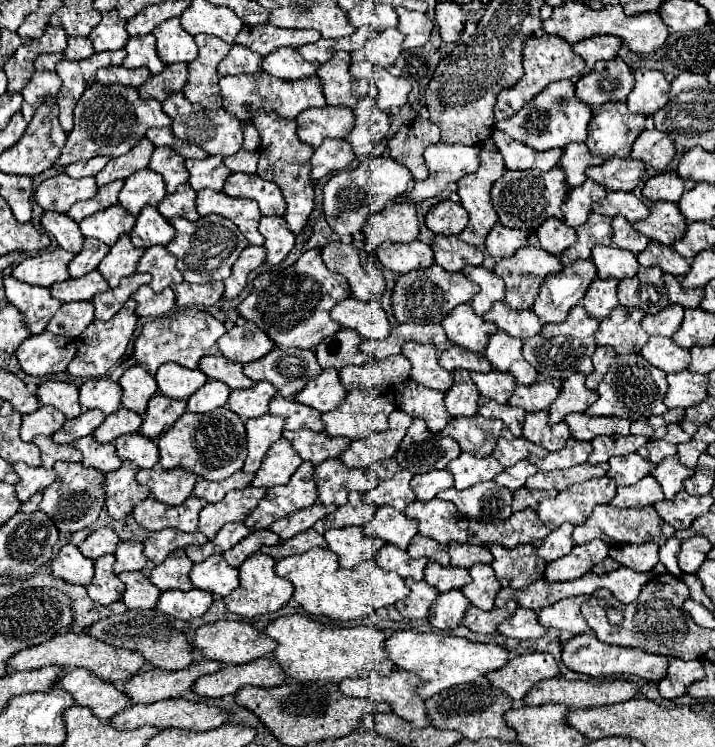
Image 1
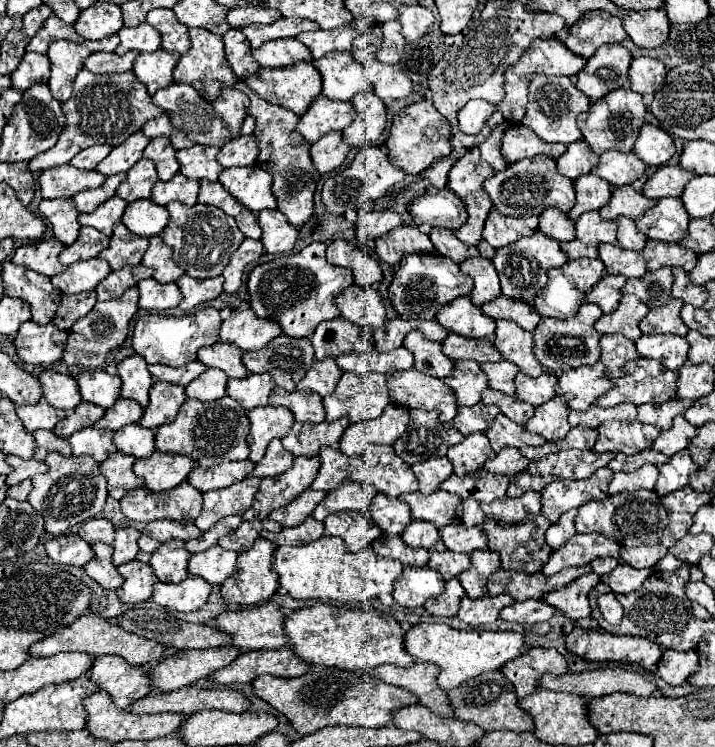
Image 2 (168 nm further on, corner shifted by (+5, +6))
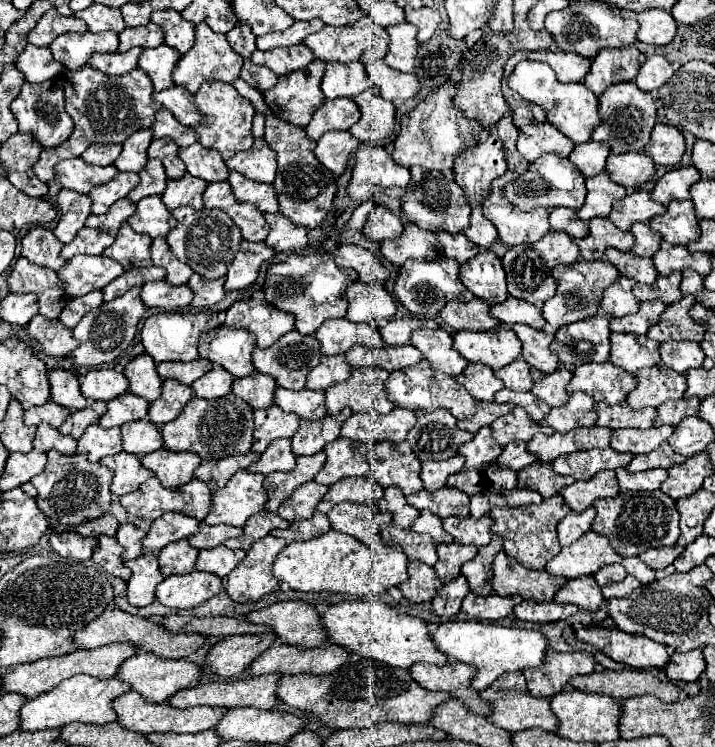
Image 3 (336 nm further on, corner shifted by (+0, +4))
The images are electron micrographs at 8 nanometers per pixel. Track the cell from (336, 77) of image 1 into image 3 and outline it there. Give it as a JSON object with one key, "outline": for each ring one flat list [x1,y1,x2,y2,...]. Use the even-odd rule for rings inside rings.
{"outline":[[362,62,354,64,326,64,326,72,322,78,322,92,328,100,332,98,354,98,358,92,370,88,370,78,366,76,366,66]]}

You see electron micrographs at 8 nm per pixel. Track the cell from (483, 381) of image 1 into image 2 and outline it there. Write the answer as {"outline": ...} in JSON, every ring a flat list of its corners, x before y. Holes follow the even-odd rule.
{"outline":[[501,360,501,362,495,362,495,364,481,364,481,370,487,374,489,386,493,390,499,390,503,394,515,394,513,378,519,370,513,362]]}

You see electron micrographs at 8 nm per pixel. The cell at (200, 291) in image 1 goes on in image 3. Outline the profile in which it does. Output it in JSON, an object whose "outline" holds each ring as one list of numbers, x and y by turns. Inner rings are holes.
{"outline":[[192,274,188,280,188,286,194,292,194,300,192,300,192,308,210,308,214,304,218,304,224,296,224,278,218,280,206,280,200,274]]}

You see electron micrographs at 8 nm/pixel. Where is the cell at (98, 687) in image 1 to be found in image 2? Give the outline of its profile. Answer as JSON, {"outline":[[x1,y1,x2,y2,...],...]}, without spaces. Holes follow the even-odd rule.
{"outline":[[97,656,89,670,89,680,107,692,117,708,127,708,151,692,147,672,129,666,117,656]]}

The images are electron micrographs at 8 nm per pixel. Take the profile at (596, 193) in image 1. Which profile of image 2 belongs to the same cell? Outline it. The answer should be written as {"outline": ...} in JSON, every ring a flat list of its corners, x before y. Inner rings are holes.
{"outline":[[587,174,575,180,575,192,577,192,577,202,567,214,571,220,577,220,581,214,605,206,611,196,611,186,603,178,597,178,595,174]]}

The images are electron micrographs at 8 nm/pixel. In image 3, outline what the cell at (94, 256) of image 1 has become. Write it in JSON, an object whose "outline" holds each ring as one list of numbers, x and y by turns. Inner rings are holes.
{"outline":[[82,228,70,244,64,244,60,256,64,260,70,260,76,254,102,254,112,242,114,242,114,238,102,234,100,230]]}

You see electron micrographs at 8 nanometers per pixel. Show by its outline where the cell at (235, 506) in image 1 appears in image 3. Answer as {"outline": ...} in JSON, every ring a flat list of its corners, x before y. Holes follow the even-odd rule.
{"outline":[[238,470,230,482,214,492,214,510,206,516,206,524,230,524,244,526,246,520,264,510,268,496,262,488,264,474,254,474,248,470]]}

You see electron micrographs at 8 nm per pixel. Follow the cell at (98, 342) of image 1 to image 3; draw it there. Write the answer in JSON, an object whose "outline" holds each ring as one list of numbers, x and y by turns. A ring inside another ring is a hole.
{"outline":[[134,286,130,288,124,296,112,300,112,302,104,302,100,308,96,308,94,312,88,312,78,326,72,330,74,338,80,342,80,346,72,352,72,362,76,366,86,366,86,368,94,368,94,366,102,366,108,362,114,362,132,342,134,334,136,334,136,326,140,322,140,318,144,316,146,306,140,298,140,288]]}

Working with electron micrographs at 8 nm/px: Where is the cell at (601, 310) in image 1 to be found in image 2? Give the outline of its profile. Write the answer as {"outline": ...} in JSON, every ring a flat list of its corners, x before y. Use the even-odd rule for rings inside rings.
{"outline":[[605,274,595,286,593,290,589,290,585,294,585,300,591,304,597,304,603,314,609,314,617,308,617,302,621,300,621,288,625,286,627,278,625,276,613,276,613,274]]}

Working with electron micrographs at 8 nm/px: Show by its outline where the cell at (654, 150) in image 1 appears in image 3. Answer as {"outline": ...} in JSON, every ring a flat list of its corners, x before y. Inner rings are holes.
{"outline":[[656,124,652,130,652,138,644,148,644,154,650,156,658,166,674,168,680,164,684,144,684,134,676,126]]}

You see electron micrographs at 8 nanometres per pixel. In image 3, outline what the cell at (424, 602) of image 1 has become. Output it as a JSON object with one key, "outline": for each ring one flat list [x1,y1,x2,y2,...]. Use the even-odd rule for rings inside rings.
{"outline":[[412,560,408,564,408,572,410,572,410,578,398,586,404,598,408,598,410,602,428,602,438,594,438,588,442,586,442,582,438,580,432,566,420,560]]}

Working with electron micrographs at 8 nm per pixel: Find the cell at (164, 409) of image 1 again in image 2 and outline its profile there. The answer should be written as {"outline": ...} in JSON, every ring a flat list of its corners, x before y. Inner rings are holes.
{"outline":[[155,382,149,390,149,406,143,410,139,424,143,428,159,428,177,416,177,410,185,402,185,392,181,386]]}

